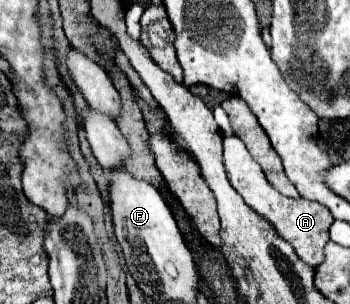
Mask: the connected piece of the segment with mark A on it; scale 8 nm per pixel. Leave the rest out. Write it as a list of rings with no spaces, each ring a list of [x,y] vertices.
[[[224,137],[224,165],[226,165],[232,187],[244,197],[244,201],[256,213],[260,213],[268,221],[272,221],[272,225],[276,227],[280,237],[284,237],[288,243],[292,243],[292,247],[296,249],[296,253],[298,253],[298,257],[302,261],[306,261],[312,267],[318,267],[322,263],[322,259],[324,259],[322,249],[328,243],[328,229],[334,223],[328,207],[324,207],[324,205],[320,205],[316,201],[308,201],[304,197],[292,199],[292,197],[284,197],[282,193],[278,193],[266,181],[260,165],[252,159],[246,145],[238,137]]]

